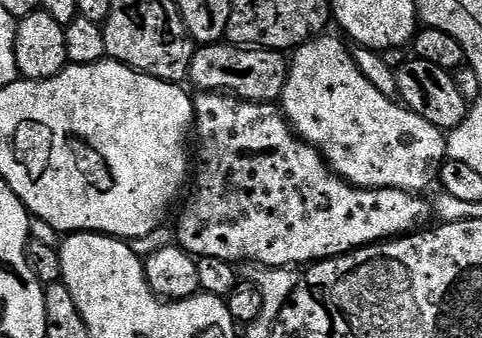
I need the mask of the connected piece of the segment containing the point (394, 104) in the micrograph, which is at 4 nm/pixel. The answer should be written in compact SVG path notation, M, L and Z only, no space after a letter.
M319 36L311 42L305 42L293 51L289 59L284 92L280 99L280 109L286 121L294 127L294 133L310 146L315 146L325 158L326 165L351 186L363 190L426 192L422 190L435 185L438 171L447 161L446 134L394 98L383 96L377 88L372 88L372 84L364 80L364 72L356 68L347 43L341 37L326 37Z

